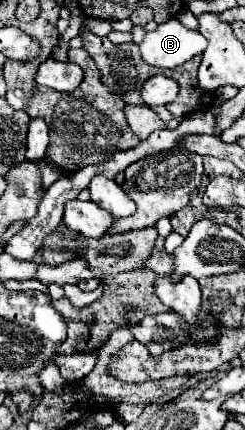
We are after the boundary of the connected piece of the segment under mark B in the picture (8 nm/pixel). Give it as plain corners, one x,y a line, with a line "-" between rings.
171,18
145,34
139,52
149,66
169,70
185,64
197,54
203,54
205,46
207,40
199,32
187,30
179,20

